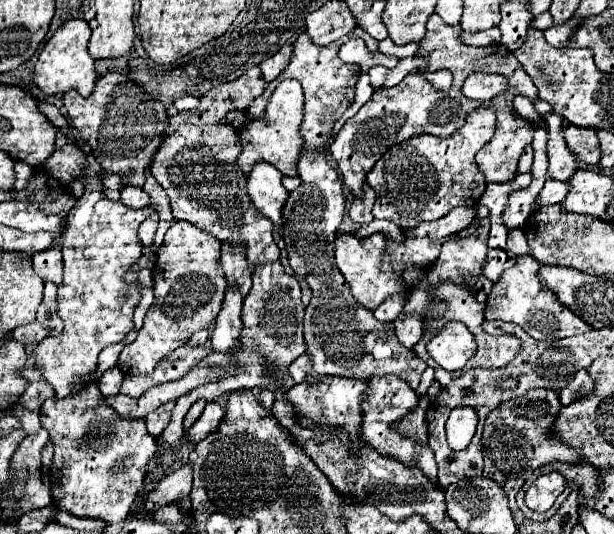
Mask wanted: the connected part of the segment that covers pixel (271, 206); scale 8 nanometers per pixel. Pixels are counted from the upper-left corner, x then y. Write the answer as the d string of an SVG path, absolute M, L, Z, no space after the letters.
M258 161L252 167L246 183L248 197L254 207L262 211L276 227L282 225L282 205L288 199L288 191L282 187L282 173L268 165L266 161Z

